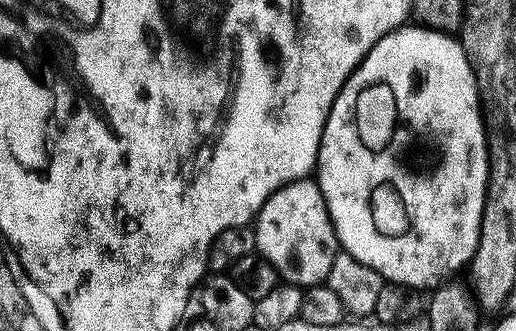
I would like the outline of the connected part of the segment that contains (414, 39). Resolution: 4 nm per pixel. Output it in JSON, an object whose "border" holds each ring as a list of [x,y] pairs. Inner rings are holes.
{"border":[[[405,24],[399,30],[391,30],[382,40],[378,40],[378,44],[374,44],[374,48],[370,50],[368,55],[361,60],[356,71],[346,80],[346,84],[338,92],[338,96],[332,105],[332,111],[328,113],[328,119],[324,125],[324,135],[320,137],[320,154],[316,157],[318,167],[318,181],[320,190],[324,193],[324,199],[328,205],[328,215],[332,218],[332,227],[336,230],[337,243],[342,247],[343,253],[354,256],[354,260],[358,260],[362,264],[366,264],[366,268],[374,268],[374,272],[382,275],[385,282],[397,282],[403,286],[414,286],[417,288],[435,288],[445,280],[451,279],[455,270],[463,268],[475,256],[476,246],[479,244],[480,221],[484,214],[484,194],[488,188],[488,143],[484,140],[484,119],[480,108],[480,90],[476,87],[476,77],[472,71],[472,65],[468,63],[468,57],[464,51],[464,45],[460,43],[451,33],[443,30],[429,30],[419,24]]]}

